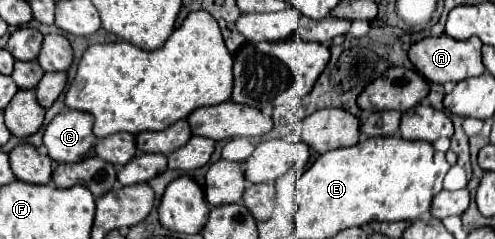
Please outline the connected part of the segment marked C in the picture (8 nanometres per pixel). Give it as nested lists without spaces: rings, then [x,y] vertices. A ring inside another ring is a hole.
[[[69,109],[55,115],[43,133],[43,145],[47,147],[49,157],[57,163],[81,161],[83,155],[87,155],[97,141],[91,127],[91,113]]]

